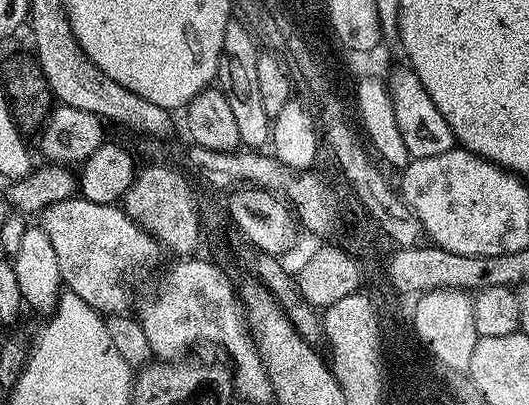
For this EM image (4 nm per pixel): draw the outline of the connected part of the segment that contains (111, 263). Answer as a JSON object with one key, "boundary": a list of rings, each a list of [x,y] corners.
{"boundary":[[[81,196],[60,200],[46,207],[41,211],[40,225],[44,232],[48,232],[52,248],[56,248],[56,260],[60,264],[63,287],[79,294],[85,303],[90,304],[103,316],[125,315],[130,306],[130,281],[137,274],[142,274],[157,264],[160,243],[143,226],[130,218],[121,205],[96,204]]]}

